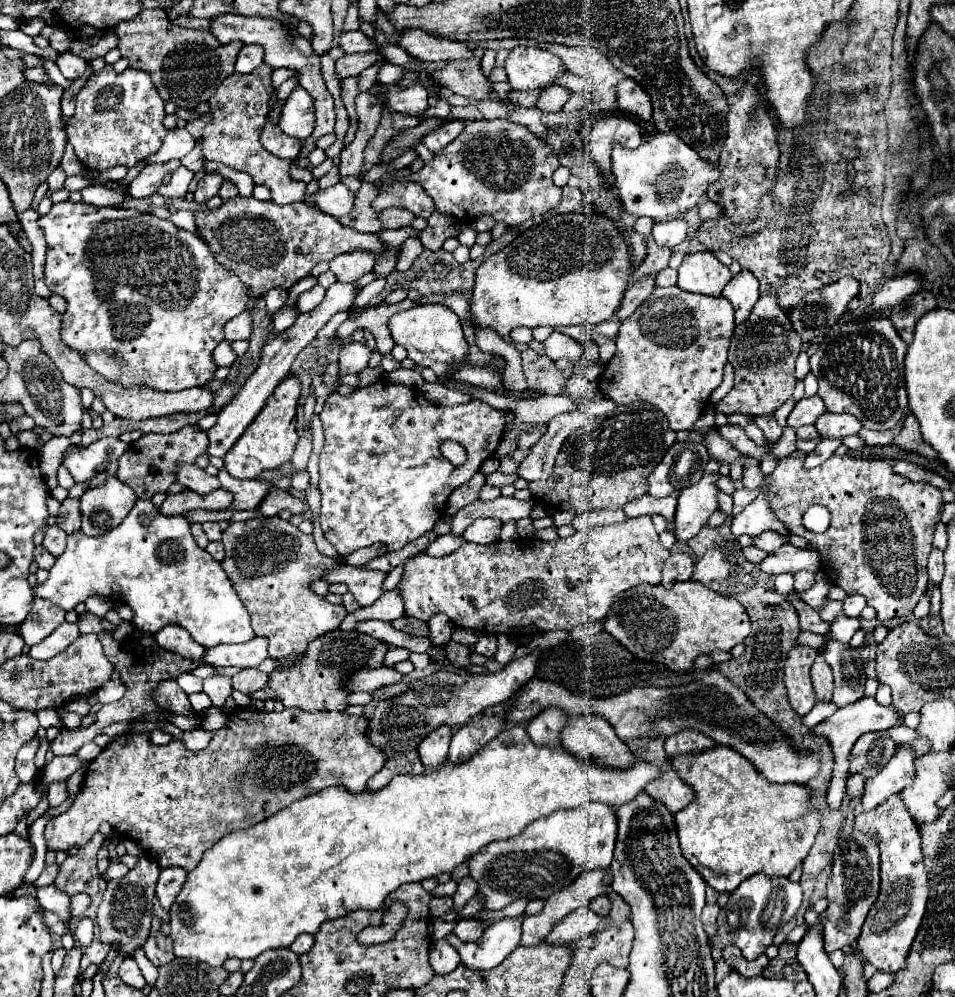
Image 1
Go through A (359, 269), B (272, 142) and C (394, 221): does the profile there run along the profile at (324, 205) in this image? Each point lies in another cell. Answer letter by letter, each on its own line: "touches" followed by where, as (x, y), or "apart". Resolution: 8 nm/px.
A: apart
B: apart
C: apart

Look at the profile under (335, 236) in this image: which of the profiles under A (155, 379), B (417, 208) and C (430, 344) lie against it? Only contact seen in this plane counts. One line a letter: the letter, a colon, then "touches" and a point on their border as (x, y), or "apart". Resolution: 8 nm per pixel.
A: touches (224, 266)
B: apart
C: apart

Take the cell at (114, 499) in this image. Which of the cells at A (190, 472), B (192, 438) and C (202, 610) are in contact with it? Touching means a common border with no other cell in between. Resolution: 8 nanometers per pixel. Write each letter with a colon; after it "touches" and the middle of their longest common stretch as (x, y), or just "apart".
A: apart
B: touches (127, 484)
C: touches (112, 528)

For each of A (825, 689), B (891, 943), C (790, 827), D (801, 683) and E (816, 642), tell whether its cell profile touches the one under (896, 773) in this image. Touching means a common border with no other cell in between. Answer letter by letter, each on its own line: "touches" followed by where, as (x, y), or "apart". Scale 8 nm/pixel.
A: apart
B: touches (881, 802)
C: apart
D: apart
E: apart

